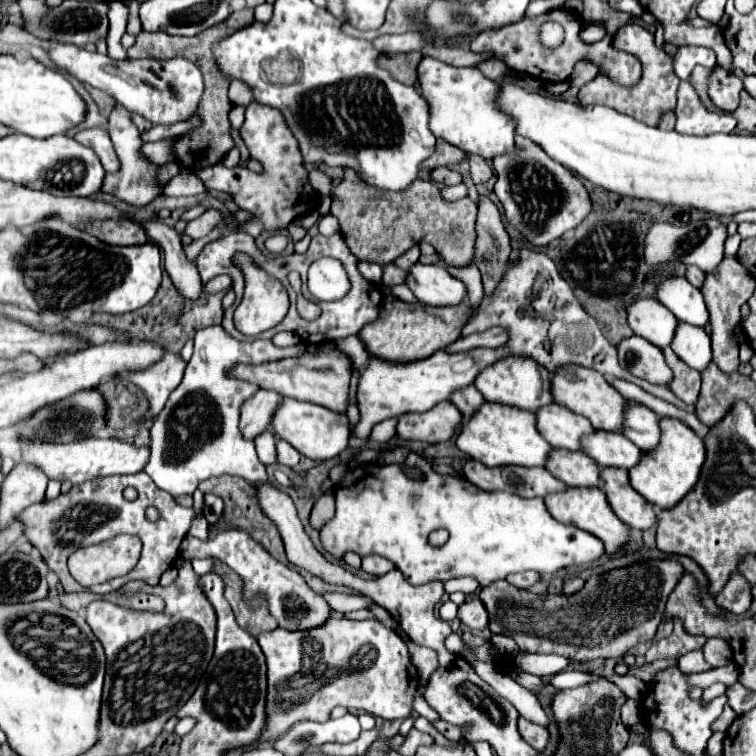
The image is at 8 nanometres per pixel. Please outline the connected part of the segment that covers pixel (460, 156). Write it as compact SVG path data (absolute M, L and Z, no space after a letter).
M437 139L437 145L435 145L435 151L429 159L425 159L421 163L421 167L425 169L435 169L435 167L453 167L457 163L461 163L465 157L469 157L469 153L461 151L459 147L447 143L445 139Z

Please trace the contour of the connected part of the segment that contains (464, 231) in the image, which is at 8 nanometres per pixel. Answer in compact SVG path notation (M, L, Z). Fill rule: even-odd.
M345 167L345 179L333 189L331 213L339 219L339 223L341 223L341 235L345 239L347 247L351 249L351 253L357 259L365 259L365 261L371 261L371 263L385 265L385 263L395 261L409 247L425 241L425 243L431 243L435 247L435 251L443 257L445 265L463 267L463 265L473 263L477 205L469 197L463 197L463 199L453 201L453 203L443 201L441 193L439 193L439 187L435 183L431 183L431 181L415 179L405 191L385 191L385 189L371 187L369 183L365 183L361 179L361 175L355 169Z

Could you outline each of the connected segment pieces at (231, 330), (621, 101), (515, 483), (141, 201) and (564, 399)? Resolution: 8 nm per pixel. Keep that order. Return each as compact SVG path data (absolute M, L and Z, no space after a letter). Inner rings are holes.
M231 305L229 309L225 309L225 315L223 315L223 329L231 335L231 337L235 337L235 339L239 339L239 341L247 341L247 337L241 337L241 333L237 333L237 329L233 327L233 323L231 323L231 315L233 315L233 307L237 307L237 305Z
M625 25L617 31L617 35L613 35L613 47L617 47L619 51L627 51L631 55L635 55L639 61L641 61L641 67L643 67L643 73L641 73L641 79L637 85L633 87L623 87L615 81L611 81L607 75L599 73L593 81L589 81L587 85L581 87L579 91L579 103L581 105L593 105L593 103L599 103L599 105L607 105L607 107L613 107L617 109L619 113L625 113L645 125L657 125L659 117L663 111L669 111L669 109L675 109L675 101L677 101L677 87L679 87L679 79L677 75L673 73L673 61L671 57L659 49L655 45L655 39L653 39L653 33L649 29L645 29L643 25Z
M475 459L463 465L467 481L485 491L507 491L519 497L543 497L567 489L565 483L553 479L545 467L485 467Z
M115 103L115 107L109 115L107 131L109 131L109 137L111 137L111 143L113 143L113 149L117 153L117 159L119 159L121 167L119 167L119 171L105 175L101 191L109 193L109 195L115 195L119 201L125 201L133 207L145 207L147 203L151 203L155 197L161 195L161 187L157 185L157 177L155 177L159 165L153 165L153 163L149 163L147 159L141 157L141 153L139 153L139 149L141 149L139 129L133 125L131 113L121 103Z
M565 363L565 365L557 367L555 373L549 375L549 381L551 381L551 395L553 395L555 403L561 403L561 405L569 407L571 411L587 417L595 429L621 433L625 399L621 397L621 393L615 387L611 387L605 381L605 377L601 373L587 369L587 367L579 367L575 363Z

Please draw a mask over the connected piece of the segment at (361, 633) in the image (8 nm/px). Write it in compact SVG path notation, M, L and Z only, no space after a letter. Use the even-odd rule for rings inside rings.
M329 617L323 625L307 631L285 631L277 627L275 631L261 633L257 637L265 661L267 661L267 703L265 703L265 729L257 743L275 741L285 731L299 721L317 721L325 723L331 717L331 709L345 705L351 709L363 709L373 717L381 719L405 719L411 715L413 695L417 691L417 673L415 683L409 685L409 653L403 639L393 631L383 627L375 619L367 621L349 621Z

